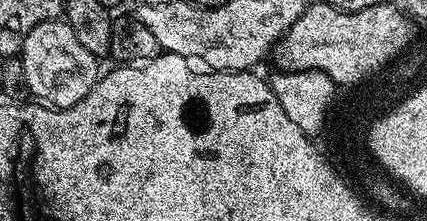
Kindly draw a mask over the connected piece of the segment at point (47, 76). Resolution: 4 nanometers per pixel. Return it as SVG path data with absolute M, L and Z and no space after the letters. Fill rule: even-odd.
M63 20L39 22L24 37L24 47L18 55L20 66L24 69L24 82L33 99L52 108L73 106L94 88L98 71L97 55L92 54L80 43L76 33Z

